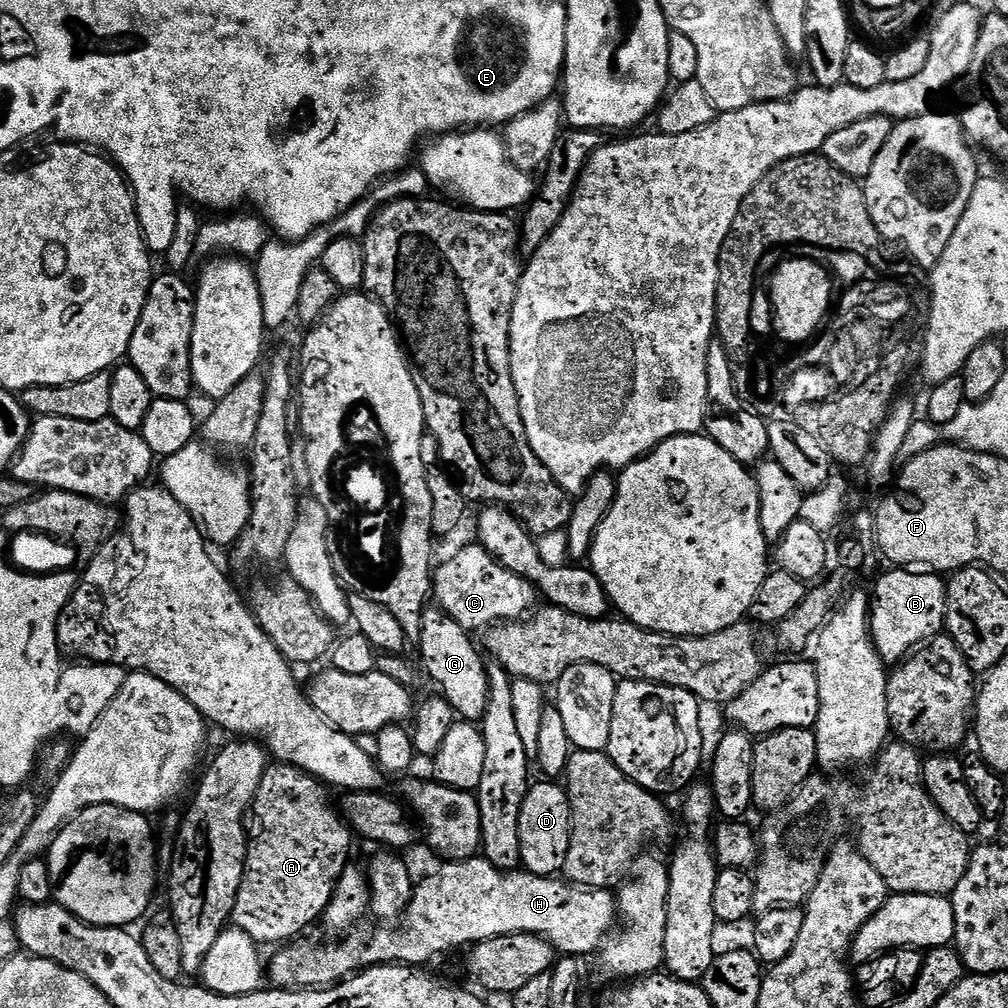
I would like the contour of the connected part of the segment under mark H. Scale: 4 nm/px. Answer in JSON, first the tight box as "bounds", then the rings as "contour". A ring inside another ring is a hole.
{"bounds":[266,858,618,988],"contour":[[[473,858],[471,860],[462,860],[459,862],[444,862],[441,863],[441,868],[437,870],[433,876],[428,876],[424,881],[417,883],[412,890],[412,900],[408,904],[408,908],[404,911],[402,917],[402,925],[404,929],[401,932],[395,932],[395,927],[392,926],[376,926],[371,932],[368,928],[362,928],[363,926],[356,926],[351,929],[343,937],[345,939],[341,944],[315,944],[312,940],[304,940],[308,938],[300,938],[295,942],[288,942],[283,945],[272,956],[272,961],[267,961],[266,964],[266,976],[270,981],[271,987],[274,988],[327,988],[333,984],[340,983],[341,980],[348,979],[349,976],[363,972],[365,968],[371,968],[377,964],[398,964],[401,963],[405,966],[424,966],[427,960],[432,960],[435,956],[440,956],[443,952],[448,952],[451,948],[460,948],[465,946],[471,946],[473,944],[481,944],[483,940],[489,940],[495,936],[505,936],[506,934],[514,934],[515,932],[529,932],[535,936],[542,936],[557,953],[566,956],[579,956],[581,958],[587,957],[587,952],[595,953],[597,949],[603,945],[606,937],[613,931],[614,925],[618,920],[618,902],[613,896],[613,893],[607,888],[583,888],[581,884],[573,884],[564,878],[553,878],[551,876],[536,876],[533,872],[527,870],[501,870],[495,868],[489,860],[483,858]]]}

